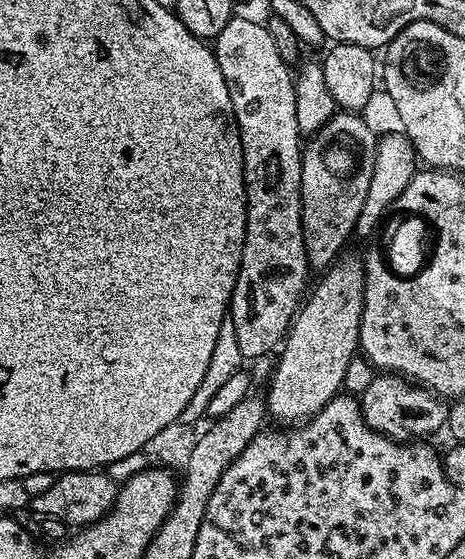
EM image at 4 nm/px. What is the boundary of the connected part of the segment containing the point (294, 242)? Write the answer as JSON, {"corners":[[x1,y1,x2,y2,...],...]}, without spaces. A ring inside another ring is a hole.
{"corners":[[239,16,232,17,229,24,225,24,225,28,221,28,221,32,213,39,213,49,215,52,215,59,221,68,221,72,225,76,225,80,229,83,229,92,231,93,231,103,235,109,235,119,239,125,239,139,243,141,243,171,245,172,245,180,247,181,247,236,245,244,243,245,243,256,241,258,241,269,237,276,237,284,235,291,231,297,231,305,229,307,229,317,231,318,234,327,236,328,237,343,240,344,240,351,243,353,244,359,263,358,271,349,274,351,286,339,287,331,291,329,291,323,295,320,295,315,298,314,301,303,304,301,305,295,309,290,309,282,307,286,307,274,309,275,309,259,307,257,307,249,305,248,305,236,303,235,303,201,301,200,301,168,303,167,303,146,301,145,301,135,297,128,297,104,295,103,295,80,293,77,293,70,285,60,281,58,281,53,277,50,277,45,274,44,274,36,268,32,266,25,262,21,254,22,251,18,239,18]]}

